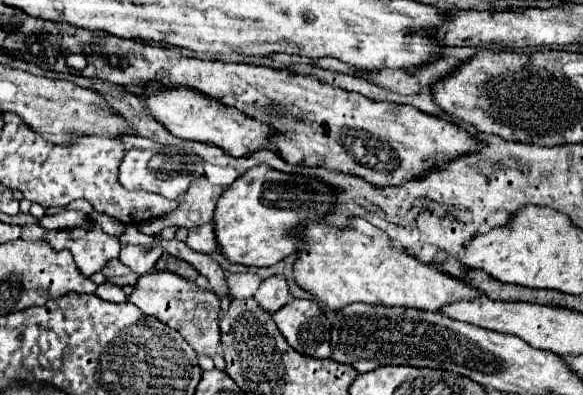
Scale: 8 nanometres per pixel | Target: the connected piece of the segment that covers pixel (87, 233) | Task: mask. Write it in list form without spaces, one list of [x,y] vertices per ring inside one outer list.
[[[91,219],[73,229],[47,231],[43,241],[47,241],[55,251],[69,249],[75,265],[85,277],[101,271],[105,263],[115,259],[121,251],[117,237],[107,235],[101,225]]]

